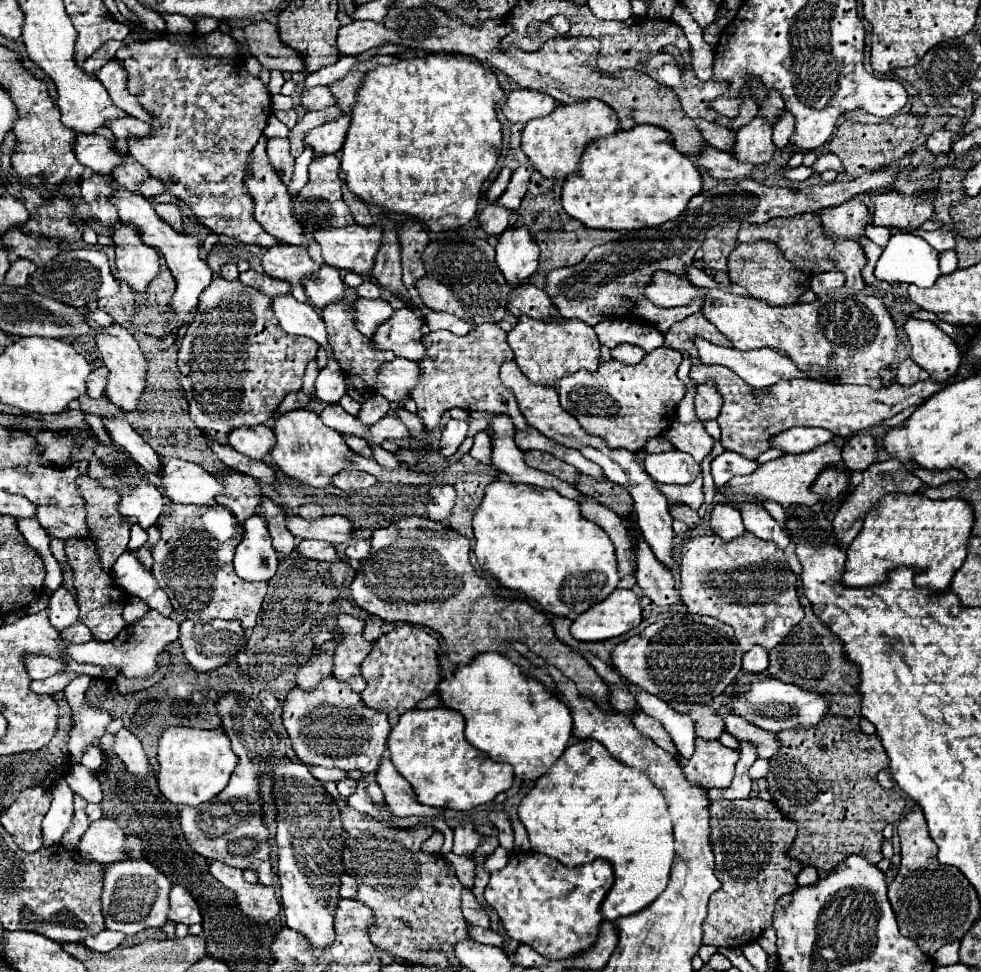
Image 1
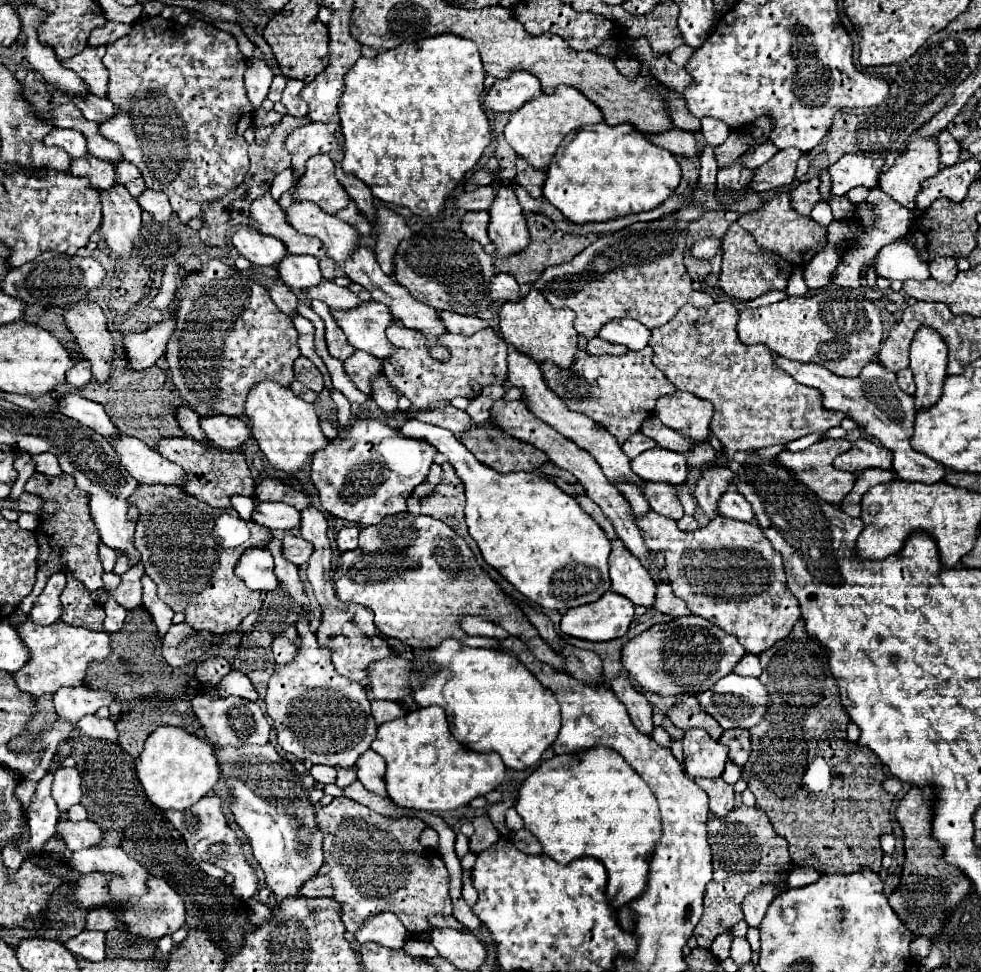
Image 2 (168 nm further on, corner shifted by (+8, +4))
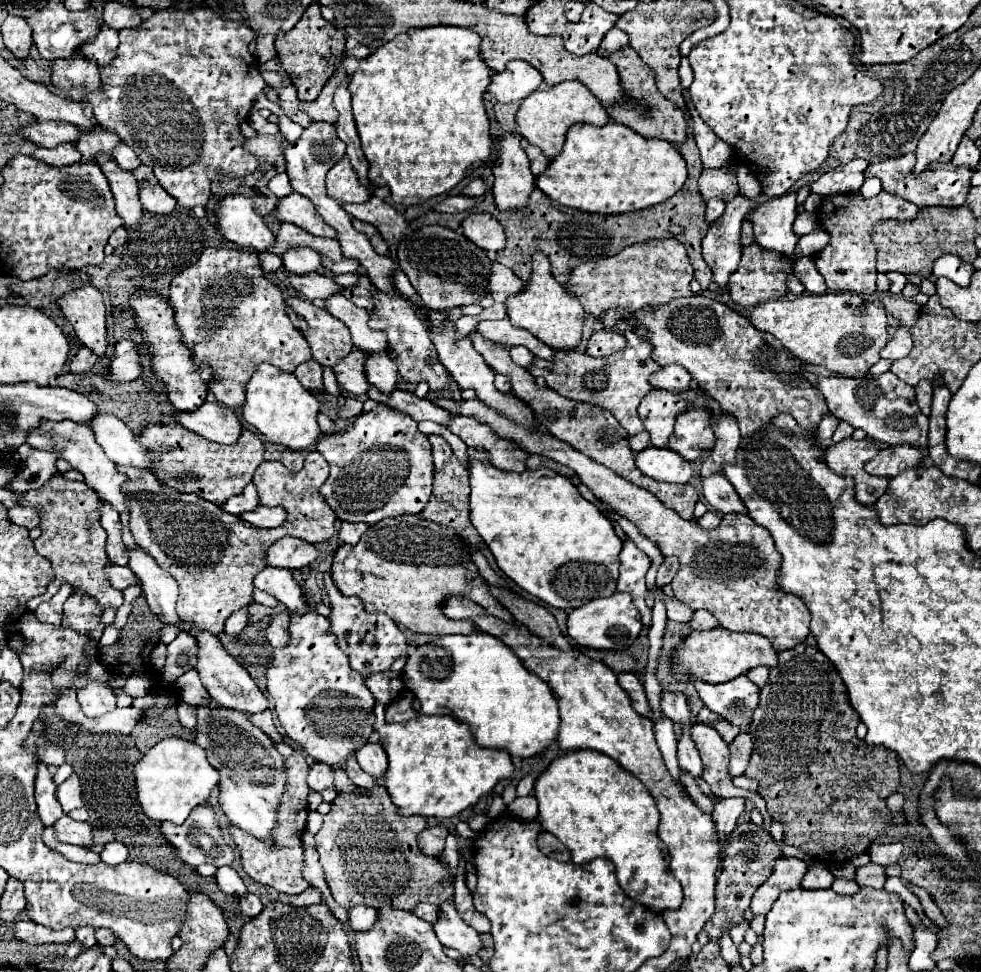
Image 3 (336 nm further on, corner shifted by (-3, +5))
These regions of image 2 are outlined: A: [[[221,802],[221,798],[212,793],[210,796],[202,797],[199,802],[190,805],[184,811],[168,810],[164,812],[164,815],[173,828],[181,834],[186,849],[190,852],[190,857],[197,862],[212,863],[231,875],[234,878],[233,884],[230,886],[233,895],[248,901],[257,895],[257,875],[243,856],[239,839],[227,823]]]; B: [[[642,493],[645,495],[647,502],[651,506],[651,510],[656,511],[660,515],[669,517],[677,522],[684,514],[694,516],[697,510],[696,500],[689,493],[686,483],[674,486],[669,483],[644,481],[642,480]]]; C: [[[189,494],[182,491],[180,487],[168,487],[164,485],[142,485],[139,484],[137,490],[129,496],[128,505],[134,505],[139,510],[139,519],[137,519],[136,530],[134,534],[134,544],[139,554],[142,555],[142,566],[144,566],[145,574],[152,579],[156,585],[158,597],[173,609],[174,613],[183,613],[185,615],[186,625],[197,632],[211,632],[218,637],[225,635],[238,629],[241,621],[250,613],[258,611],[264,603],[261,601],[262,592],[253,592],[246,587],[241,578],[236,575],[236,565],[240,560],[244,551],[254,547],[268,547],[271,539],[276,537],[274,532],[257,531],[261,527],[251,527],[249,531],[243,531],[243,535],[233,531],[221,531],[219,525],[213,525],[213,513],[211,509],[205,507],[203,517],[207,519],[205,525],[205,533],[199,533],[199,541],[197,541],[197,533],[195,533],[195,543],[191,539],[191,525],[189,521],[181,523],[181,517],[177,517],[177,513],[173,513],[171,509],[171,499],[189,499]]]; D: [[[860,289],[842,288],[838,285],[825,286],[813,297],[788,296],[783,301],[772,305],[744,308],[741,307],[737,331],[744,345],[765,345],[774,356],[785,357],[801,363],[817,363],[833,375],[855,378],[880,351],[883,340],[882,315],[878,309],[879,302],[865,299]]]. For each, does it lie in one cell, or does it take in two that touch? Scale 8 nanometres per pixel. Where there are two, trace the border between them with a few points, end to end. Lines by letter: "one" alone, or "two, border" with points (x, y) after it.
A: one
B: two, border (676, 486), (677, 496), (684, 513)
C: one
D: one

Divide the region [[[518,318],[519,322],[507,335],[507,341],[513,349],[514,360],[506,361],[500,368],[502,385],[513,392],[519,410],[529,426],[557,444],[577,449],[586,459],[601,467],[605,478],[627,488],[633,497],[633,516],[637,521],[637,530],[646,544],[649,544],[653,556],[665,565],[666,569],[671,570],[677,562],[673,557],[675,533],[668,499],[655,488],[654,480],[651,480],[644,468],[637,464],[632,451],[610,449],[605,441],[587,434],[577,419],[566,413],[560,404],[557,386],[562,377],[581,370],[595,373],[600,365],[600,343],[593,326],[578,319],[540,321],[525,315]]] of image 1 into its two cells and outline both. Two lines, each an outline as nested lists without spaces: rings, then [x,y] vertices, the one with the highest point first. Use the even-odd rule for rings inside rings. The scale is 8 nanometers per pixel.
[[[522,315],[507,335],[514,360],[523,375],[536,385],[557,387],[562,377],[586,370],[597,372],[600,343],[592,325],[578,319],[540,321]]]
[[[509,360],[500,368],[500,378],[502,385],[513,392],[514,399],[517,401],[519,410],[523,413],[523,417],[527,420],[529,426],[537,429],[538,433],[542,433],[549,440],[556,441],[557,444],[565,445],[572,449],[577,449],[586,459],[597,463],[601,467],[605,478],[613,483],[623,485],[634,503],[634,518],[637,521],[637,530],[643,536],[646,544],[649,544],[653,556],[665,565],[666,569],[671,570],[677,562],[673,557],[675,533],[672,528],[672,515],[670,514],[670,502],[660,490],[655,488],[654,480],[639,466],[635,461],[635,454],[627,449],[610,449],[597,436],[587,434],[581,428],[580,423],[570,413],[566,413],[560,404],[557,387],[548,387],[531,383],[523,372],[519,370],[515,360]]]

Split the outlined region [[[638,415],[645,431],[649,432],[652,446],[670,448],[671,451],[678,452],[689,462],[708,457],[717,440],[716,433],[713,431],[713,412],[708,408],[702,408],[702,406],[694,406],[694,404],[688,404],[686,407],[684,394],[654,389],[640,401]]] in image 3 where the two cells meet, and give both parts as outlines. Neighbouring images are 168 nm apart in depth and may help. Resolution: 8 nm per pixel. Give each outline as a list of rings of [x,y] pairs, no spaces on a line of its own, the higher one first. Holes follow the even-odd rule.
[[[654,389],[644,396],[638,406],[638,415],[649,432],[651,445],[666,448],[674,433],[676,415],[685,410],[686,396]]]
[[[688,404],[680,415],[676,415],[674,433],[667,448],[689,462],[708,457],[717,440],[712,416],[710,409]]]

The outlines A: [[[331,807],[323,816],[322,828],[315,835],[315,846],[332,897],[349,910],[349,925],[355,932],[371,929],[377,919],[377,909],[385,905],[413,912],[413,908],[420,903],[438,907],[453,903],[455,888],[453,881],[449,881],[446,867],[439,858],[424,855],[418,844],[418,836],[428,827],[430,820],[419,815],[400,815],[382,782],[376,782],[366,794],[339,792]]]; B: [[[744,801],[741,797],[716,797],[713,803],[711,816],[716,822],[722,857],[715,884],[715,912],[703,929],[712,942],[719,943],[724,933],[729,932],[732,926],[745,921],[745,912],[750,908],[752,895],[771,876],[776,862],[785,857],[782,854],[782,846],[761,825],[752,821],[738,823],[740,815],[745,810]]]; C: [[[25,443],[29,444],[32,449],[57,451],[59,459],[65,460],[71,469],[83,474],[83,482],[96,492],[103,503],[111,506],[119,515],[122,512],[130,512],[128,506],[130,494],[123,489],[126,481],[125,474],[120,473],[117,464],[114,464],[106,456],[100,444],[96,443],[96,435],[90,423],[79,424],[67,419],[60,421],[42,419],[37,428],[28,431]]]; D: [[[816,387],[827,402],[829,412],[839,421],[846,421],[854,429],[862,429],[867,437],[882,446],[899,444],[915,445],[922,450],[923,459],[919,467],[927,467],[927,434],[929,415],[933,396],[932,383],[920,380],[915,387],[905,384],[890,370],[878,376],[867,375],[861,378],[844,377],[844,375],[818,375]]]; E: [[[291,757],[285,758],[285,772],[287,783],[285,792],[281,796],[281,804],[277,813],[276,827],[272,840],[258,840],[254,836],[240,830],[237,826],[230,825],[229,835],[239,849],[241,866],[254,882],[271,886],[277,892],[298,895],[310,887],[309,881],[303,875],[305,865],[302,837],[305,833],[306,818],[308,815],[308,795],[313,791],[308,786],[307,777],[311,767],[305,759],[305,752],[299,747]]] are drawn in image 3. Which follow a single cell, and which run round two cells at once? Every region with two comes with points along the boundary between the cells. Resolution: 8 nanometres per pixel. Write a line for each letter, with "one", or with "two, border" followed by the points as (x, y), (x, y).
A: two, border (377, 908), (367, 904), (357, 904), (348, 909)
B: two, border (739, 823), (724, 839), (722, 845)
C: one
D: two, border (914, 387), (915, 402), (919, 409), (928, 417)
E: one

